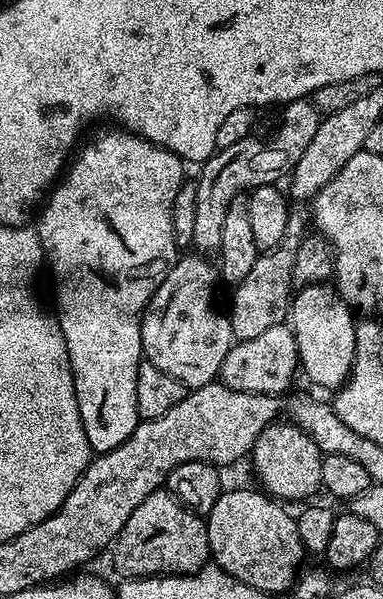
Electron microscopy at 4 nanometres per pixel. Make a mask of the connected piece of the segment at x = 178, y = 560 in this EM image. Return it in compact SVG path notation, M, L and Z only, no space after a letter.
M168 490L151 493L139 506L135 514L127 518L127 526L111 545L113 564L125 578L138 576L188 576L210 563L209 539L205 520L185 508Z

